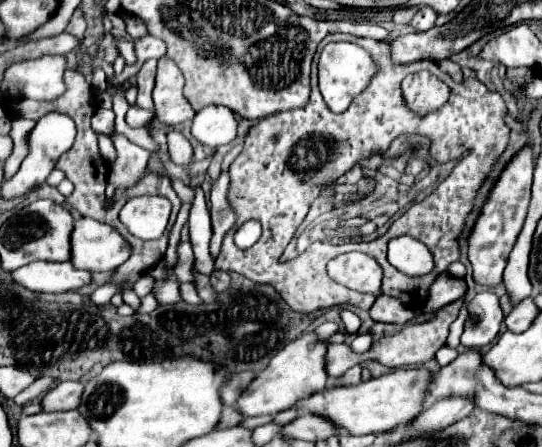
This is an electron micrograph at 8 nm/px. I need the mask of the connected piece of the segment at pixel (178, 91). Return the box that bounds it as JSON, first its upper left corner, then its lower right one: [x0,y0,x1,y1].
[152,57,195,125]

